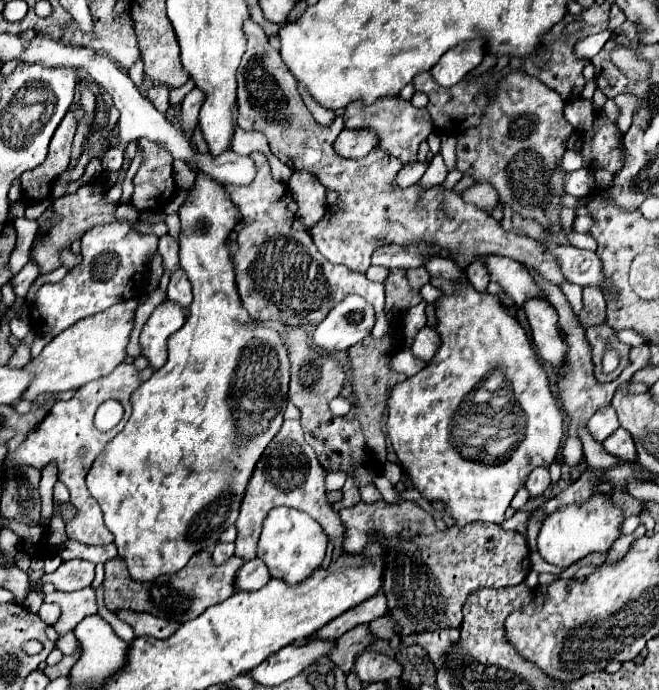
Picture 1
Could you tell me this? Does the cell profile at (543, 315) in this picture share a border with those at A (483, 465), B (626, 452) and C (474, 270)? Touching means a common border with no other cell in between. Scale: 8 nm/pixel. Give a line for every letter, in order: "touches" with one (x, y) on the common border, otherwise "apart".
A: touches (536, 352)
B: apart
C: apart

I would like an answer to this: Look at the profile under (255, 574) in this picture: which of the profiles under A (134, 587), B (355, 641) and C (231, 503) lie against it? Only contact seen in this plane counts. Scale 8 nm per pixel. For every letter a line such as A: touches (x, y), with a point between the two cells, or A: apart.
A: touches (236, 576)
B: apart
C: apart

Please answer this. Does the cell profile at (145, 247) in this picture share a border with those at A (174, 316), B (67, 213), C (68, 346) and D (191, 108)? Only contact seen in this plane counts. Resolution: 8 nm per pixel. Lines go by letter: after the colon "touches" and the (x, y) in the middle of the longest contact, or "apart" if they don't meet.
A: apart
B: touches (126, 223)
C: touches (94, 313)
D: apart

